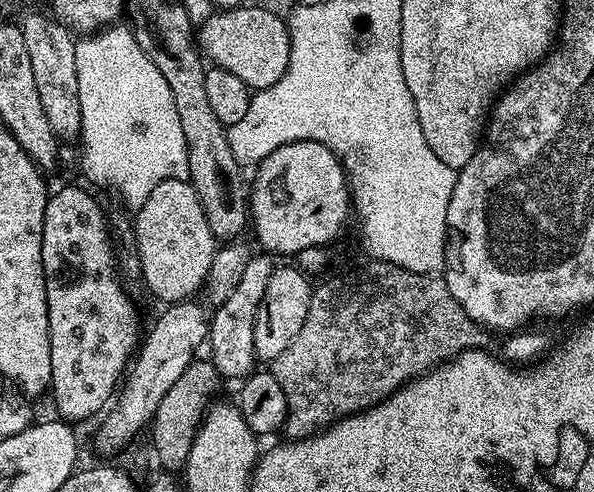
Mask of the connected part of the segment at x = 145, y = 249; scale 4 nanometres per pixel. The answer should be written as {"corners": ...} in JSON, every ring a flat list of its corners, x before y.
{"corners":[[172,179,171,181,163,181,163,185,155,185,155,189,151,189,151,197,147,197,147,201,143,201,143,205,136,208,135,215,137,220,133,223,133,235,137,238,137,259,141,262,141,275,145,278,145,283,149,286,149,291,157,299,162,299,162,304,168,305,171,303,183,303,194,298,193,295,202,290,205,286,205,278,211,269,211,261,214,255,217,254,219,246,218,240,214,239,211,229,207,225,207,217,203,213,203,205,199,201,199,197,195,193,192,183,183,179]]}

